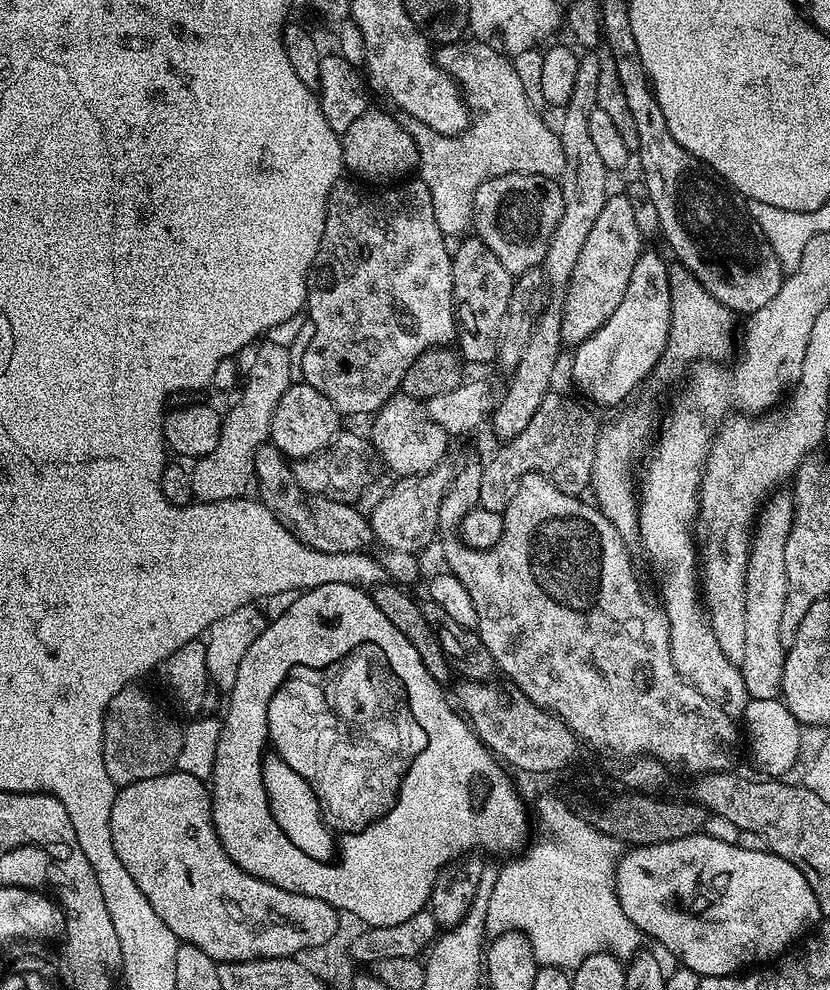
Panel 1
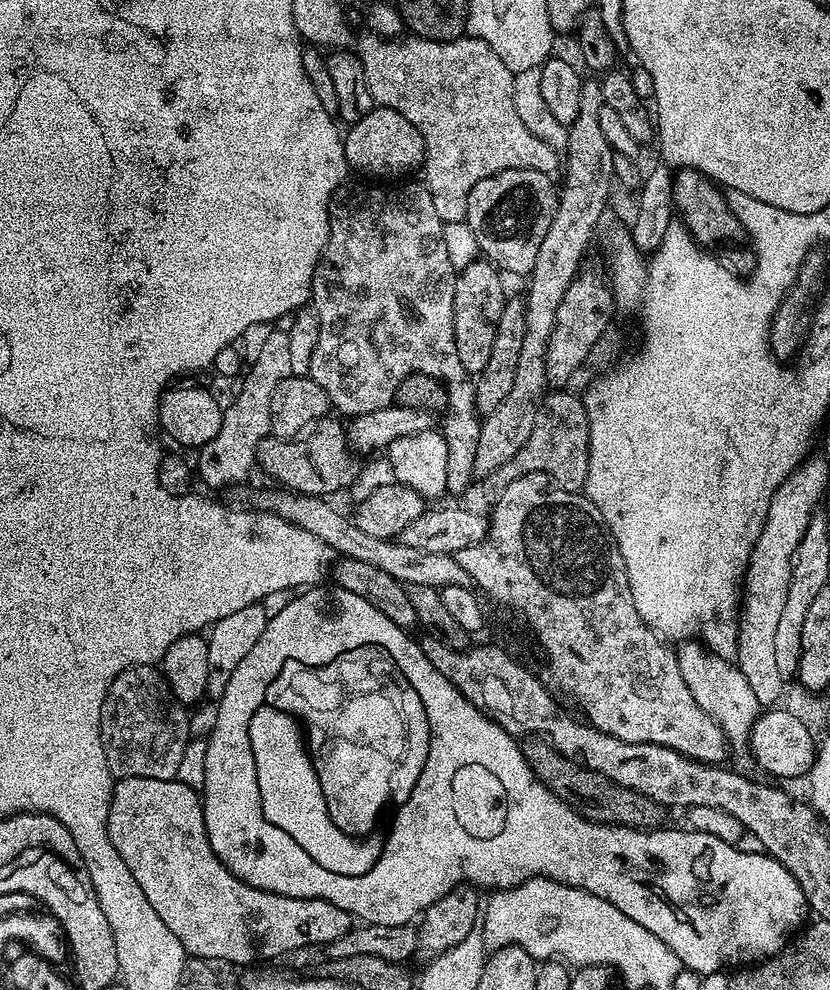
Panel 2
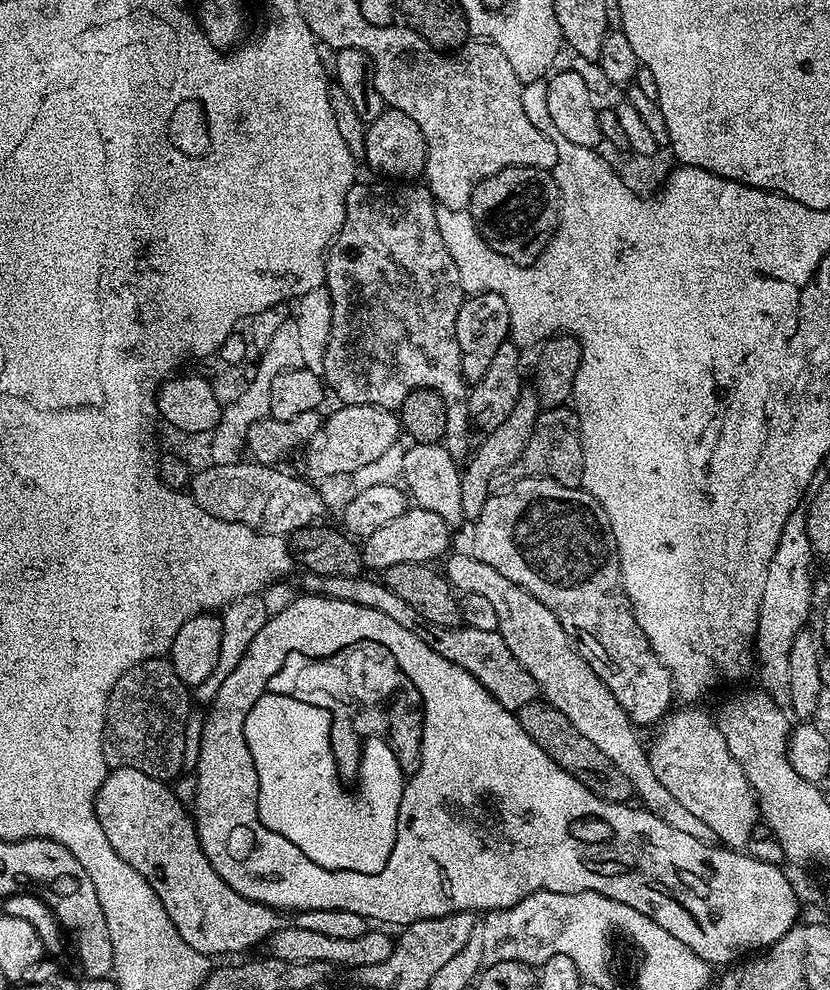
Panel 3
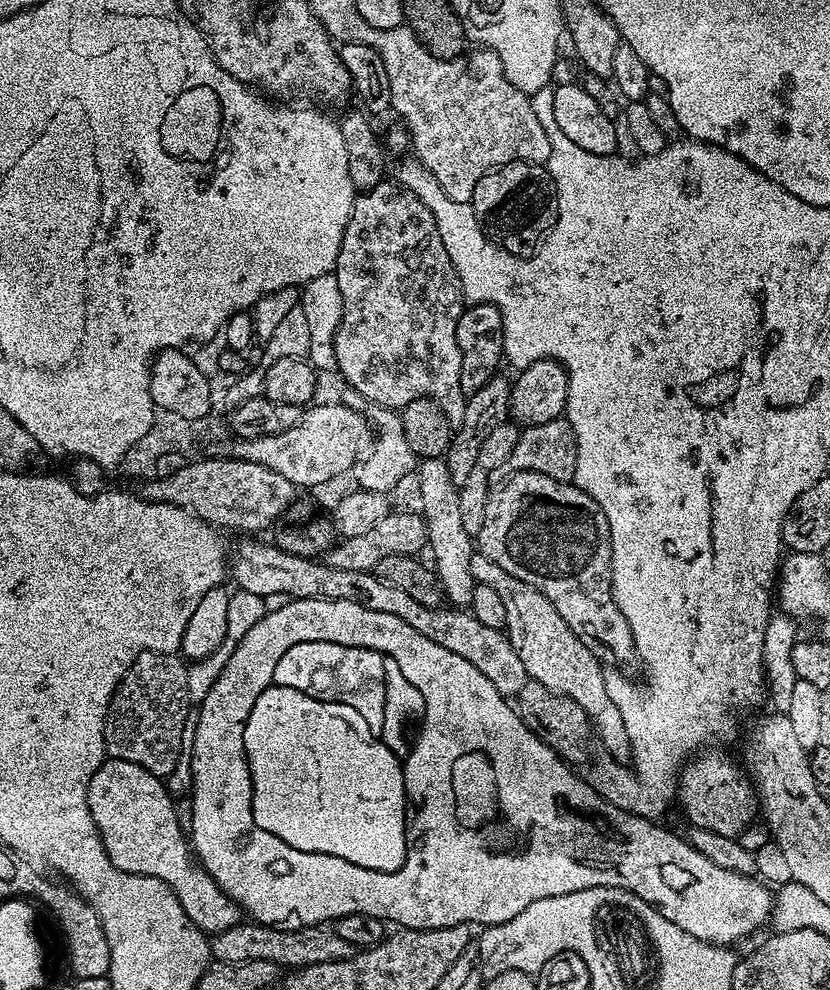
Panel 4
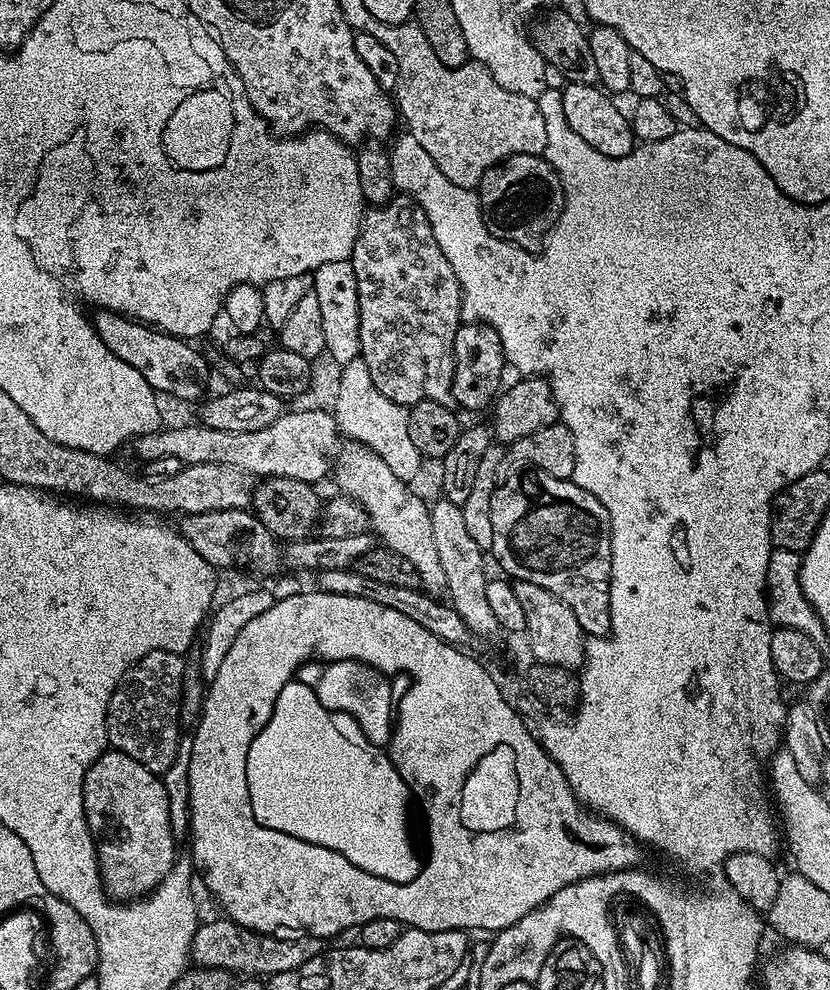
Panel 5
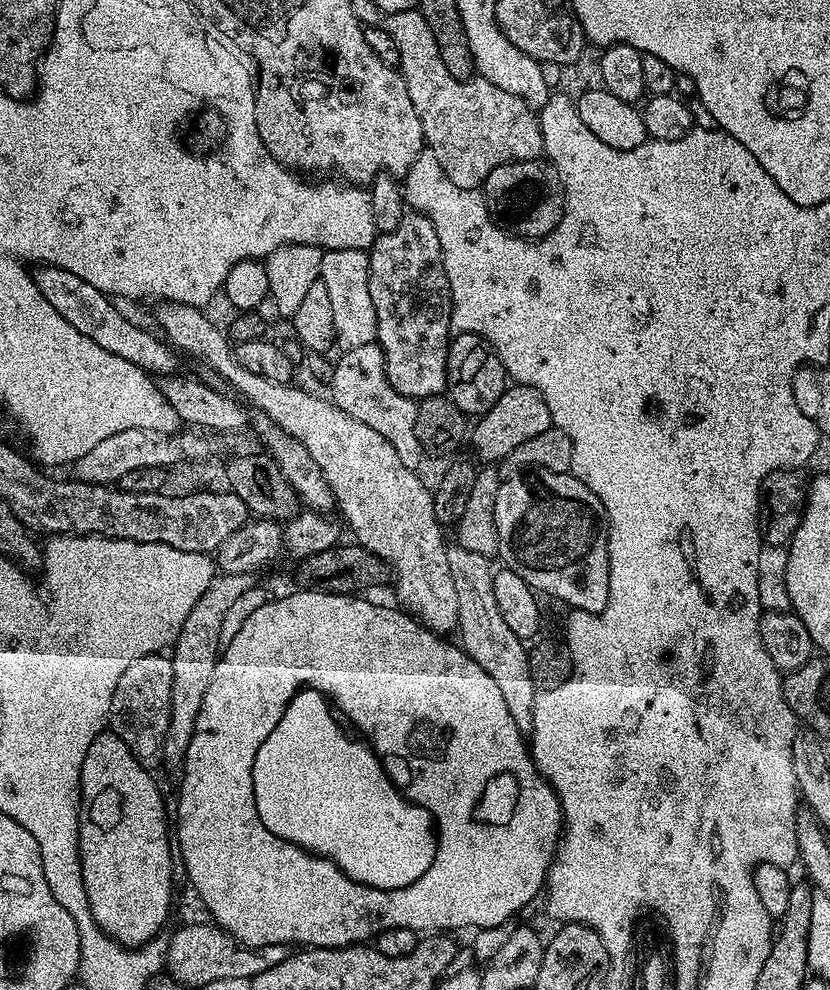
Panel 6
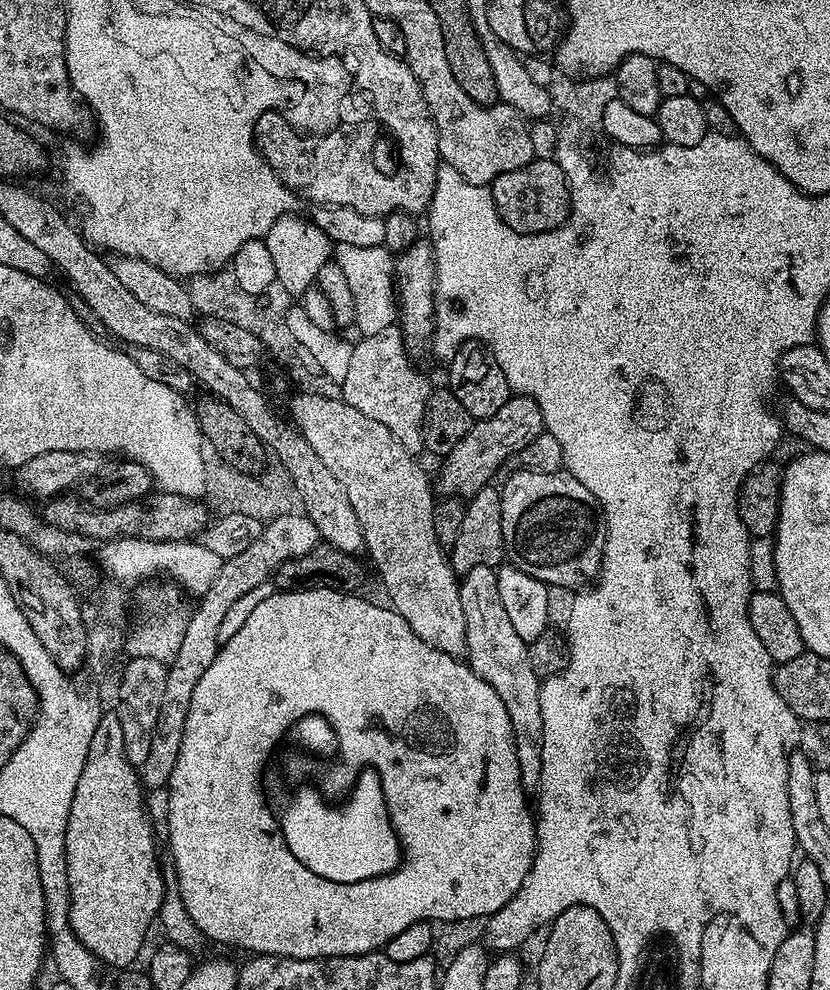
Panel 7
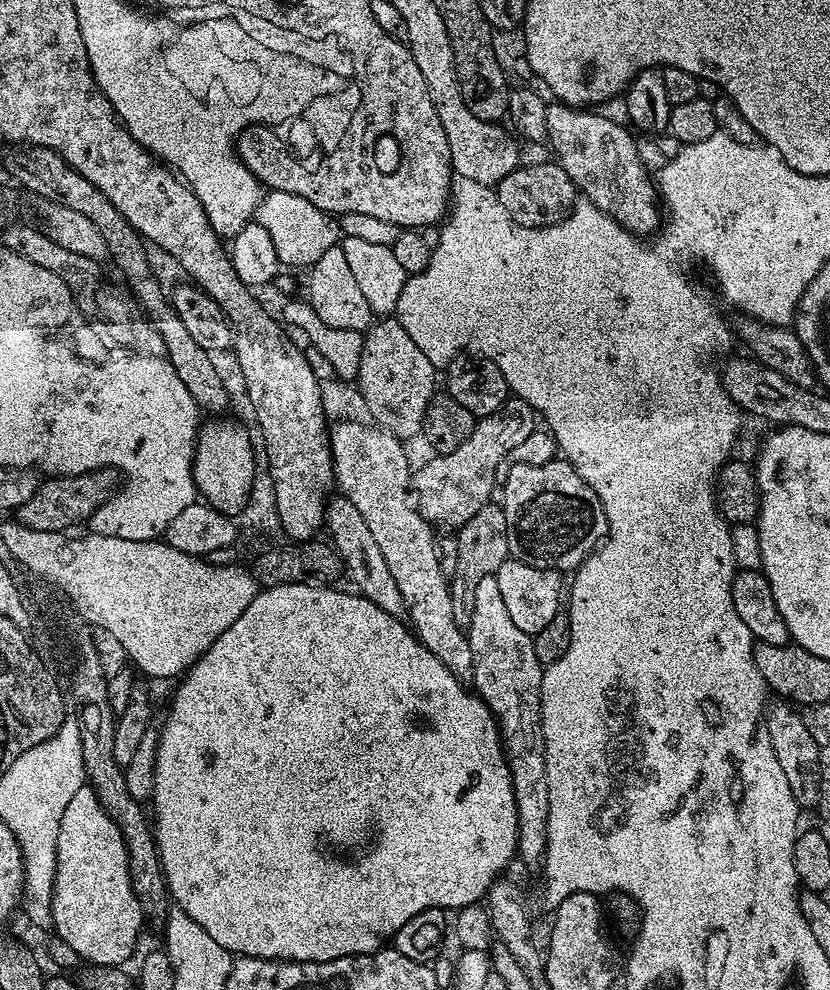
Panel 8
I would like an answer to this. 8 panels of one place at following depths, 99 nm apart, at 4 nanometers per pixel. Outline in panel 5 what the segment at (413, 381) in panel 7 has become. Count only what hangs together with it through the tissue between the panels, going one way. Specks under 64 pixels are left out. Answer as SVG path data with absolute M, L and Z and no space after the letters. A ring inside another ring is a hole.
M360 357L354 358L348 363L344 364L339 369L338 382L336 384L336 392L334 394L334 406L332 406L332 413L336 420L337 429L344 435L348 436L347 439L355 443L364 444L372 452L378 454L380 458L388 466L394 474L404 483L411 483L420 472L424 458L421 456L420 451L413 444L409 432L409 407L404 404L392 402L385 395L383 395L376 386L374 386L373 379L370 378L370 372L366 369L364 360Z

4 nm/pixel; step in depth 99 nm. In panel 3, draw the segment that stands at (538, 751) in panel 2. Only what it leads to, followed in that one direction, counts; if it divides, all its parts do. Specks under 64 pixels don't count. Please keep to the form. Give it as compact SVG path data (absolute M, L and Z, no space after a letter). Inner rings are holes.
M533 702L518 709L518 715L522 730L526 730L526 734L530 734L530 738L534 738L534 742L538 742L538 746L542 746L542 750L546 750L550 758L558 762L558 766L562 766L562 770L578 778L578 782L582 782L586 790L615 804L633 799L632 783L628 781L626 774L622 774L622 770L618 770L618 766L614 766L614 762L610 762L610 758L606 758L606 754L602 754L602 750L598 750L598 746L594 746L590 738L578 734L570 718L566 718L566 714L559 712L553 704Z

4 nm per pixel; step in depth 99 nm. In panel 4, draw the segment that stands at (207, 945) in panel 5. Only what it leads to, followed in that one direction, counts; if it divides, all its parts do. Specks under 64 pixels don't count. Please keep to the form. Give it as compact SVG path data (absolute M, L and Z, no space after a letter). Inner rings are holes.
M241 922L235 924L228 932L216 932L211 937L212 954L217 961L274 962L284 970L295 970L314 966L322 962L342 962L354 955L354 949L346 938L338 938L331 927L317 926L315 928L278 928L270 924Z

